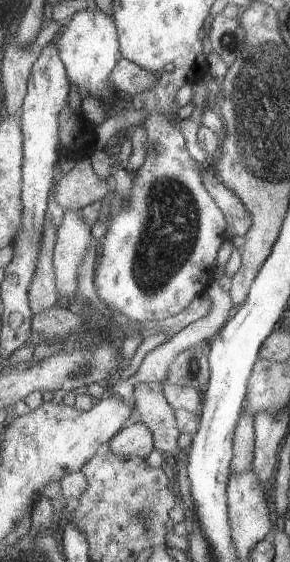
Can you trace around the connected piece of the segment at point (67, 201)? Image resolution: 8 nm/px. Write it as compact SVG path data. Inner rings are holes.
M88 156L79 158L74 168L67 174L63 174L62 179L54 184L50 196L54 195L60 203L60 206L63 206L66 211L70 209L80 211L93 202L102 201L110 194L109 189L108 178L100 178L94 172L94 168L92 168L92 164L90 163L90 156Z

